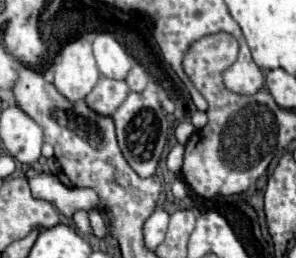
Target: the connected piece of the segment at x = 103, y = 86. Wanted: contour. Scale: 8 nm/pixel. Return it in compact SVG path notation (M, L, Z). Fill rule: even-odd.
M100 77L98 85L92 89L92 93L88 93L86 101L88 101L88 105L92 105L92 109L96 109L96 113L112 115L122 105L122 101L126 99L128 93L130 93L130 89L128 89L126 81Z

